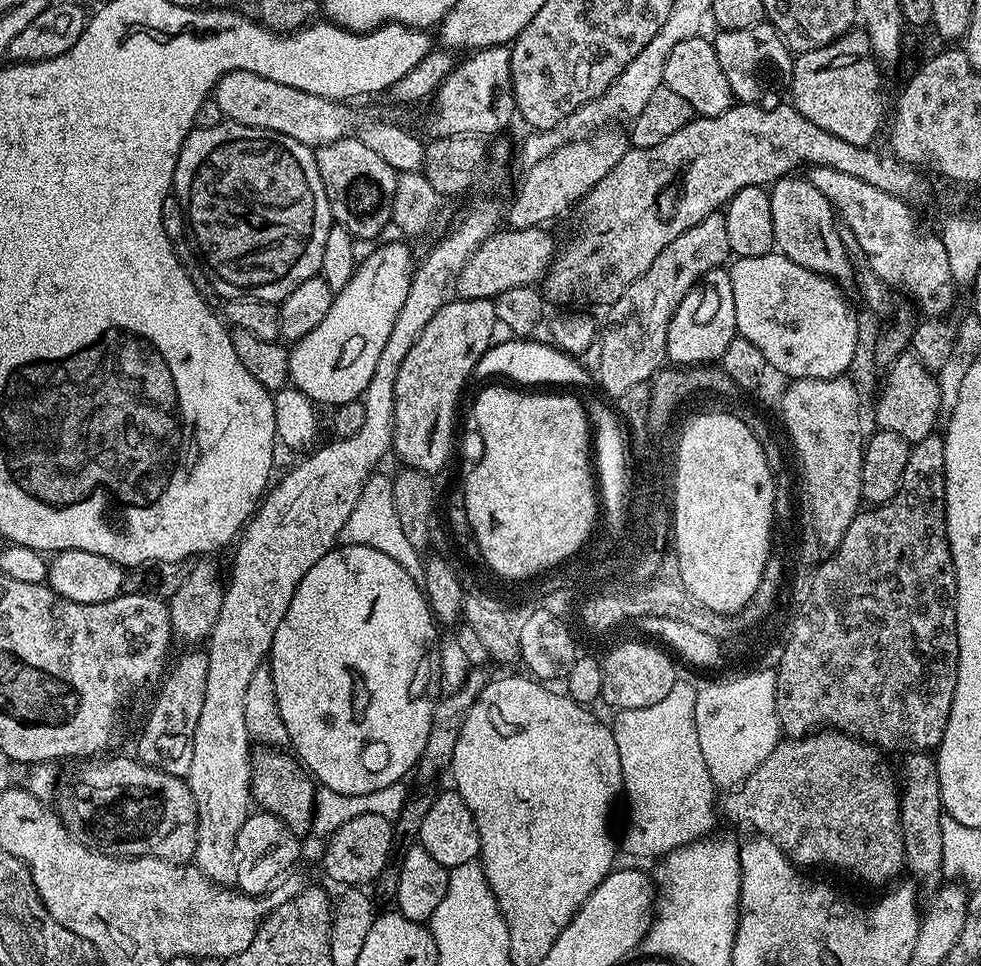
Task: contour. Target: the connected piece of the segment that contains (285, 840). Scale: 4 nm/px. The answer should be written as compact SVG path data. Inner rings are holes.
M253 811L242 822L234 846L234 864L238 866L235 887L248 896L263 896L283 877L291 873L300 856L301 841L274 814Z

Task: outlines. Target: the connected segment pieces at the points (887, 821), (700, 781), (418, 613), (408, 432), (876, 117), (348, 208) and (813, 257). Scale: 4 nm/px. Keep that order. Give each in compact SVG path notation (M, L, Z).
M821 730L810 736L801 736L799 738L784 738L773 750L768 758L749 777L746 777L743 784L735 790L729 791L728 796L722 802L722 812L732 820L737 820L740 824L749 824L753 833L764 836L778 850L787 854L793 864L804 870L812 870L815 864L825 864L828 868L837 868L840 872L853 872L860 880L865 880L868 884L884 884L888 886L897 879L899 872L905 871L904 862L904 839L902 838L902 826L900 825L900 797L898 795L898 784L892 781L892 772L884 765L881 749L874 744L865 744L864 741L856 739L855 736L849 736L846 732L839 730Z
M678 678L674 684L674 687L670 694L666 698L662 698L660 702L654 703L652 706L643 707L639 710L618 710L613 716L614 722L611 721L610 727L615 734L615 745L618 746L619 761L622 763L622 776L624 787L622 789L624 799L628 802L628 822L626 824L626 830L624 832L624 838L620 841L623 853L636 856L638 858L662 858L674 849L681 848L681 846L689 844L689 842L703 839L713 828L711 828L716 820L716 812L718 816L718 806L714 804L714 792L716 793L716 785L714 784L709 770L704 762L704 756L702 756L702 750L700 748L700 742L698 740L698 734L695 726L695 702L698 694L698 688L696 684L692 684L684 678Z
M341 543L318 558L310 570L306 570L302 582L298 582L298 590L294 590L294 598L290 598L286 618L278 622L270 653L270 667L274 678L274 694L278 694L278 714L282 714L282 722L288 731L291 751L323 787L338 791L339 794L370 794L370 790L382 790L382 786L401 783L405 779L404 775L419 765L422 750L426 750L426 738L430 738L430 718L438 699L436 691L440 688L440 652L436 649L436 631L438 625L423 587L416 584L414 578L410 578L410 574L406 574L406 570L398 566L394 558L390 558L390 554L382 554L382 550Z
M474 298L473 300L449 299L448 303L442 306L442 310L438 310L438 314L434 314L434 318L430 318L430 322L426 322L426 330L422 330L422 334L418 334L418 342L414 342L414 346L410 348L410 354L406 354L406 358L398 370L398 382L394 382L394 430L392 431L391 451L400 455L401 461L399 463L401 465L429 474L437 474L436 472L442 471L447 466L448 459L452 456L452 431L456 428L456 403L460 400L460 391L463 390L468 376L470 378L473 375L479 359L494 344L492 335L495 334L496 328L498 329L498 321L493 301L482 298Z
M862 30L847 32L818 50L795 57L790 77L790 103L814 122L814 126L842 138L842 142L867 148L873 143L880 123L882 128L886 120L880 71L882 68L874 58L868 35Z
M345 138L338 142L323 144L315 149L318 162L318 174L322 174L322 182L326 190L326 198L330 202L333 221L345 228L357 241L368 240L376 236L392 222L392 207L394 206L394 190L398 173L386 164L373 150L364 146L359 138Z
M789 174L771 185L768 197L770 218L774 218L775 251L814 274L847 285L851 276L853 279L854 265L846 246L842 246L838 215L826 196L799 175Z

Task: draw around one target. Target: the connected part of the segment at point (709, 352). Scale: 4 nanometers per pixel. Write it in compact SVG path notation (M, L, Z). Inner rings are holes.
M727 267L710 270L694 285L690 294L682 298L668 331L667 359L676 366L712 364L724 355L726 346L737 336L734 318L734 286Z

